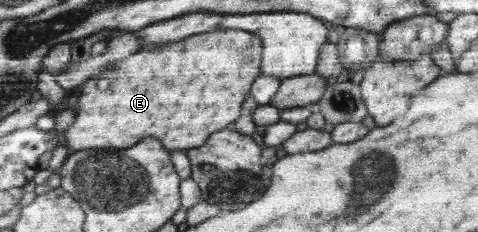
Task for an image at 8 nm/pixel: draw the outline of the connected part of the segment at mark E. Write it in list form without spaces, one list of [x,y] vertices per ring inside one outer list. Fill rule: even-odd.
[[[218,28],[214,32],[188,36],[180,42],[170,42],[168,46],[166,44],[154,46],[138,54],[132,54],[126,60],[120,60],[116,68],[106,68],[101,71],[102,76],[120,74],[120,78],[112,80],[108,88],[104,90],[98,88],[96,85],[98,77],[90,79],[83,87],[80,116],[65,135],[69,152],[86,150],[86,148],[130,148],[148,136],[156,136],[170,150],[202,146],[212,132],[226,128],[230,122],[234,122],[240,116],[240,106],[244,98],[248,98],[254,78],[258,78],[261,74],[262,50],[264,50],[264,42],[261,37],[254,36],[252,32]]]

